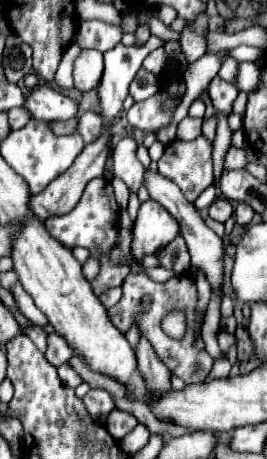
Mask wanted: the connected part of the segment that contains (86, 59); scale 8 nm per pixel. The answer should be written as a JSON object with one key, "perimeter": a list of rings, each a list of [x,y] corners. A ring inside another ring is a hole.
{"perimeter":[[[82,49],[74,63],[74,85],[80,91],[90,91],[98,89],[98,83],[102,79],[104,63],[102,63],[102,53],[94,49]]]}

